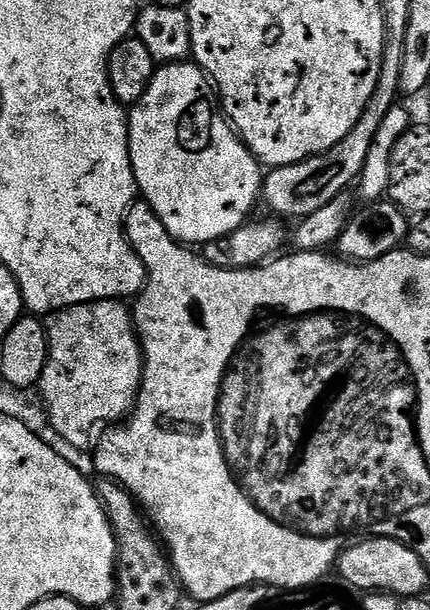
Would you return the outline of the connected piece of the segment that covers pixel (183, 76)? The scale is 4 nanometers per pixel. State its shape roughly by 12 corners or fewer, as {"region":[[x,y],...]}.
{"region":[[193,61],[129,108],[141,198],[183,245],[251,218],[263,168]]}

